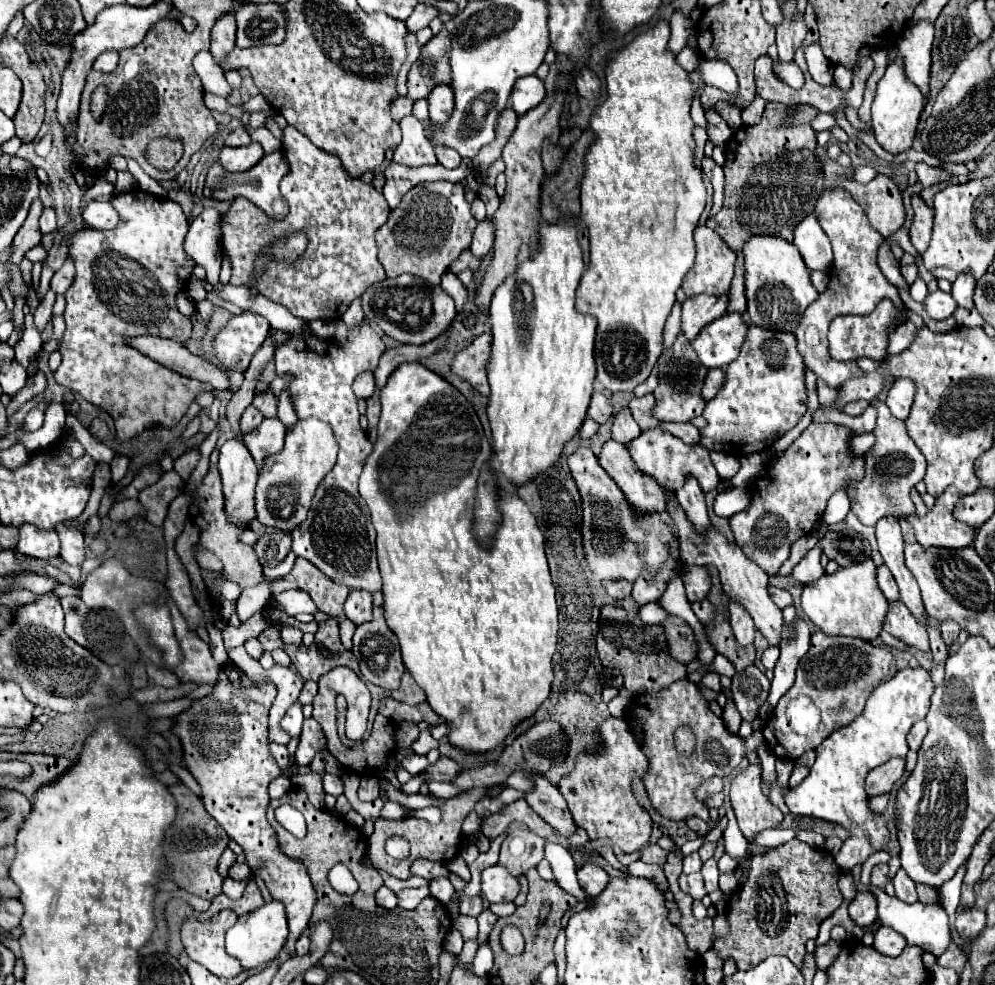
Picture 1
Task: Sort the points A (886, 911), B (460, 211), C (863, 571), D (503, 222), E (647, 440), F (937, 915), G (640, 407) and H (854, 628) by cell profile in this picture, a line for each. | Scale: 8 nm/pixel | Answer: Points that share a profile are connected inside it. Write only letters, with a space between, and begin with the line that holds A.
A F
B
C H
D
E
G

